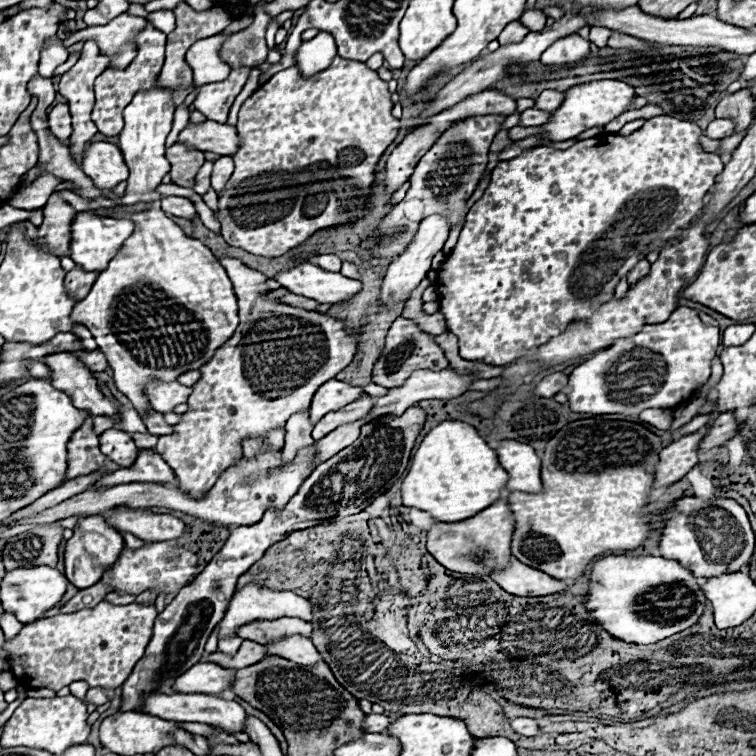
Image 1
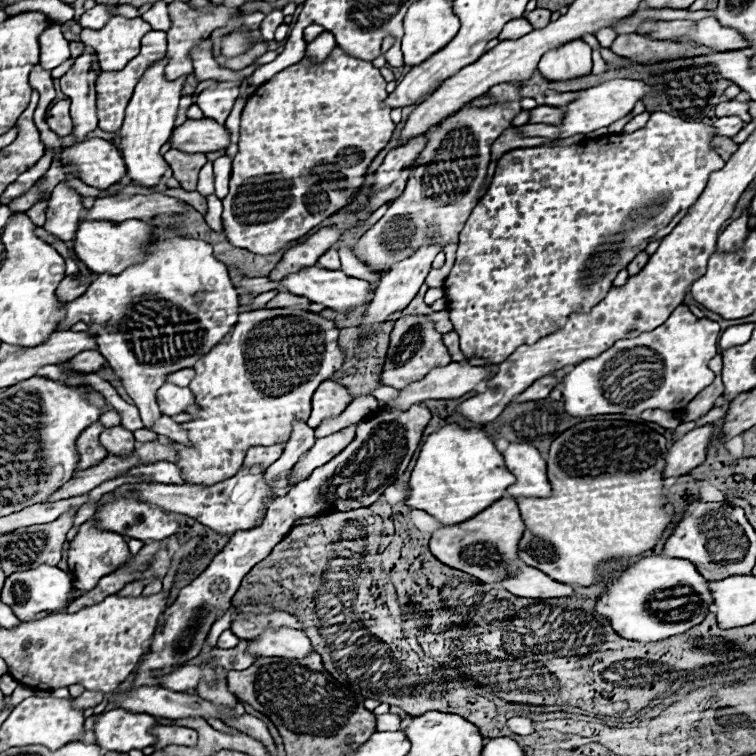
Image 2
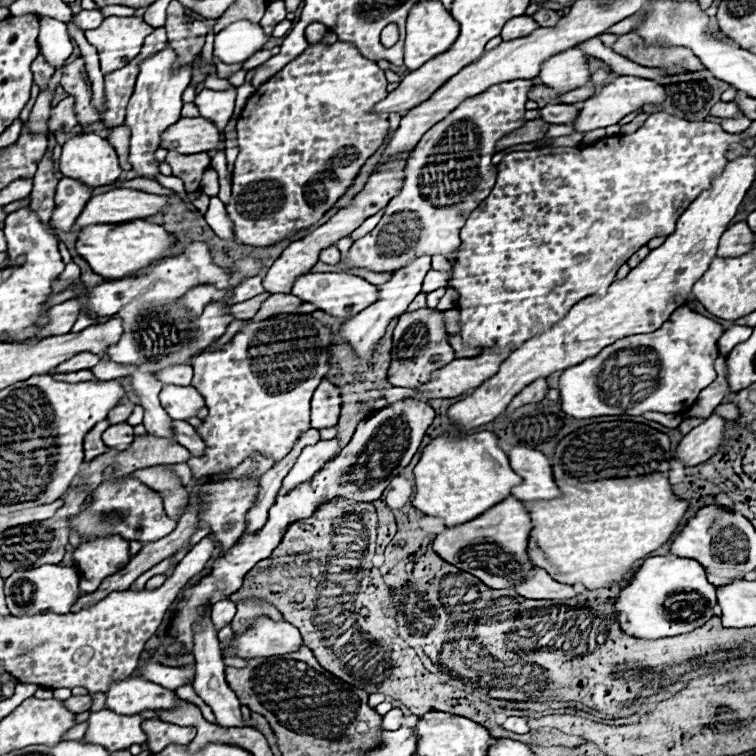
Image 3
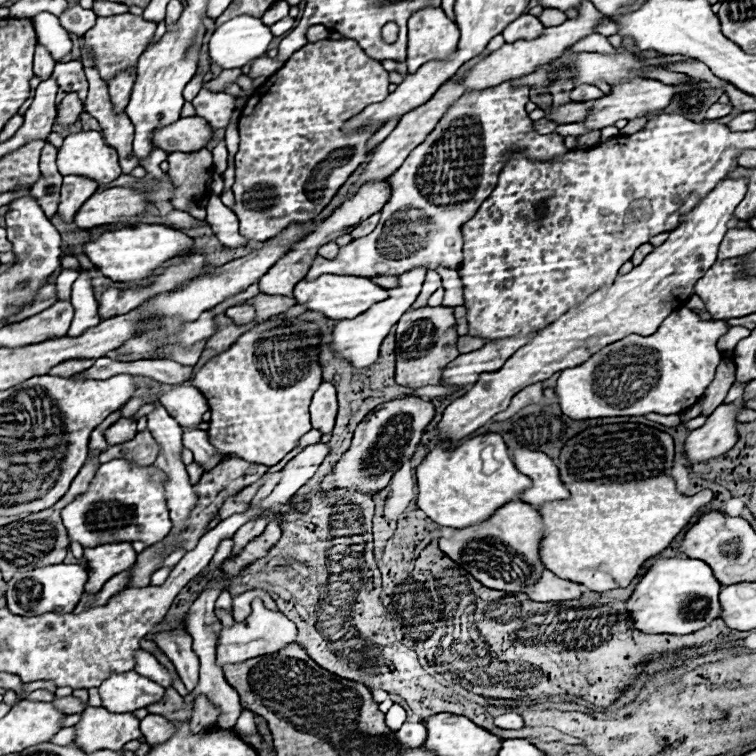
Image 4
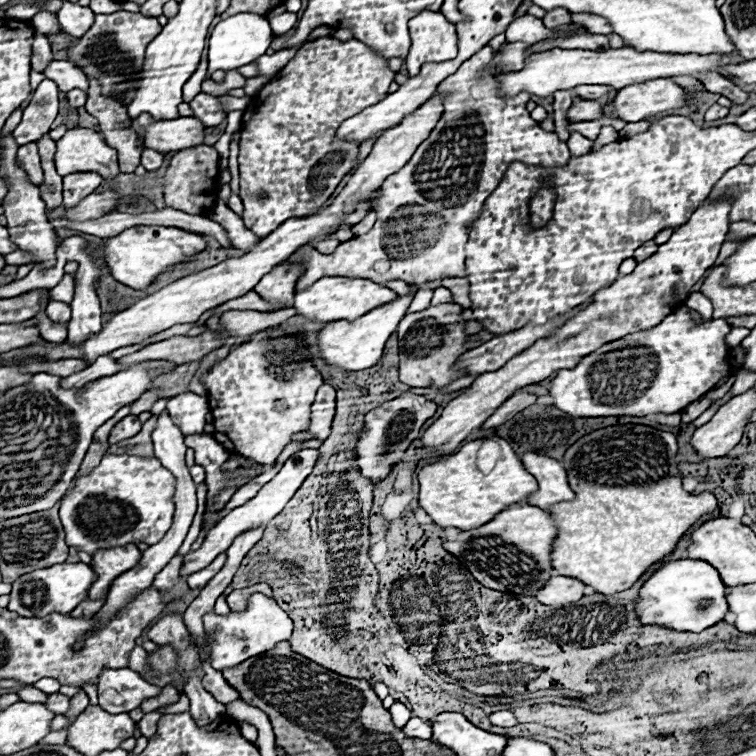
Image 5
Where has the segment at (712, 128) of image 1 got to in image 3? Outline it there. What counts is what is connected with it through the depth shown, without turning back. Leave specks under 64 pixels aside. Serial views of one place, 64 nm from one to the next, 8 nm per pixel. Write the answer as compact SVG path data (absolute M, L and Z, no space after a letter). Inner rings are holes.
M740 116L740 118L726 118L722 122L722 128L726 132L732 132L734 134L734 132L744 132L750 124L752 124L752 120L748 116Z

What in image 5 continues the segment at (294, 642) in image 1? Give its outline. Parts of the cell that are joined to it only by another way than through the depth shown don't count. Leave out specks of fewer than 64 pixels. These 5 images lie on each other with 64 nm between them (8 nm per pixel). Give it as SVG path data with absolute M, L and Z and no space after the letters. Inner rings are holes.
M260 592L248 598L248 606L242 612L228 612L228 616L220 616L216 612L208 612L202 616L204 620L204 640L208 646L208 662L216 670L232 668L252 656L258 656L278 642L284 642L292 634L292 620L288 614L276 604L274 598L264 596Z

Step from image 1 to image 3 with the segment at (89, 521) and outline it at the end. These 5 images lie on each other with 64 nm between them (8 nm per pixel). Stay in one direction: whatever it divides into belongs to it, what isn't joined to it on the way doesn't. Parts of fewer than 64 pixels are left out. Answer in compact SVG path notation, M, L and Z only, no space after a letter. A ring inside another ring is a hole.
M110 536L92 542L80 542L78 550L74 550L74 560L82 572L80 590L90 594L100 586L104 578L116 574L130 562L128 540Z

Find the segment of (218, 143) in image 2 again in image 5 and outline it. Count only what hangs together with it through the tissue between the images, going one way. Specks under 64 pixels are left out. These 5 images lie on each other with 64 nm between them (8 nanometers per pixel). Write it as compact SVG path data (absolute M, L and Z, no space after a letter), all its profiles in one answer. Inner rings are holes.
M140 114L128 120L128 128L140 134L146 148L158 152L172 152L198 146L204 140L204 124L192 116L180 116L172 120L152 120L148 114Z

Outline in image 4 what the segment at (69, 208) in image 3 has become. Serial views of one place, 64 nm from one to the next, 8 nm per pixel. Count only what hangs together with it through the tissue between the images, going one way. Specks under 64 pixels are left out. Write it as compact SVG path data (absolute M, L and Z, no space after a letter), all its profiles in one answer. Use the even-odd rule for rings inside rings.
M64 176L64 184L60 190L60 208L58 208L58 212L62 214L62 220L72 222L80 204L84 204L84 200L88 200L88 196L96 192L96 188L98 184L92 178Z

